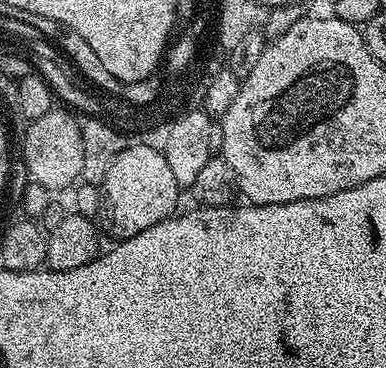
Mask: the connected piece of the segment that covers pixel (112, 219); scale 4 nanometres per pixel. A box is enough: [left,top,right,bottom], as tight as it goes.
[100,143,180,239]

